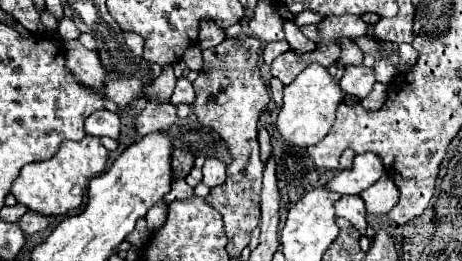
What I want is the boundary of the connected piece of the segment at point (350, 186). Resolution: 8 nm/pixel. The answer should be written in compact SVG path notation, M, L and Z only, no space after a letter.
M364 153L364 155L356 155L354 157L354 165L350 171L338 171L324 189L346 195L346 193L354 193L358 195L362 189L370 187L372 183L376 183L384 173L382 161L378 155L374 153Z

